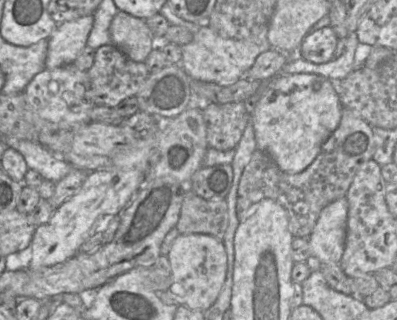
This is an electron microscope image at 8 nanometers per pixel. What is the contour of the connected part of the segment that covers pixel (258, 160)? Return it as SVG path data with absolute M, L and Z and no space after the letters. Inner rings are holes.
M342 108L339 126L323 144L321 152L301 173L283 172L263 151L256 150L243 170L237 192L237 217L244 222L253 206L264 198L281 204L289 218L289 231L293 237L308 238L321 211L331 202L345 197L356 173L371 160L375 152L372 126L359 113Z

